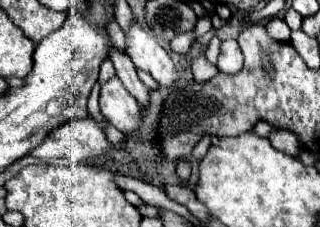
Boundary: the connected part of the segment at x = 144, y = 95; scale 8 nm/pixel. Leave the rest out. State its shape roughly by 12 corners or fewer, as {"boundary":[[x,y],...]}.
{"boundary":[[111,47],[117,77],[141,109],[151,103],[149,89],[139,81],[129,55]]}

